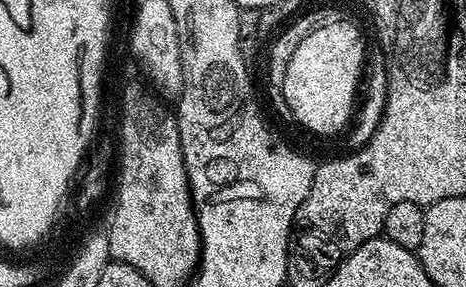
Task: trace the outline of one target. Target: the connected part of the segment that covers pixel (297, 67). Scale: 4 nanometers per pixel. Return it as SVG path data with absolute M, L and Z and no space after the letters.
M324 20L316 29L305 35L305 40L293 51L289 67L285 72L284 99L296 122L306 132L325 132L328 135L339 133L351 117L351 108L355 105L355 88L359 85L359 76L363 73L363 33L351 21Z

